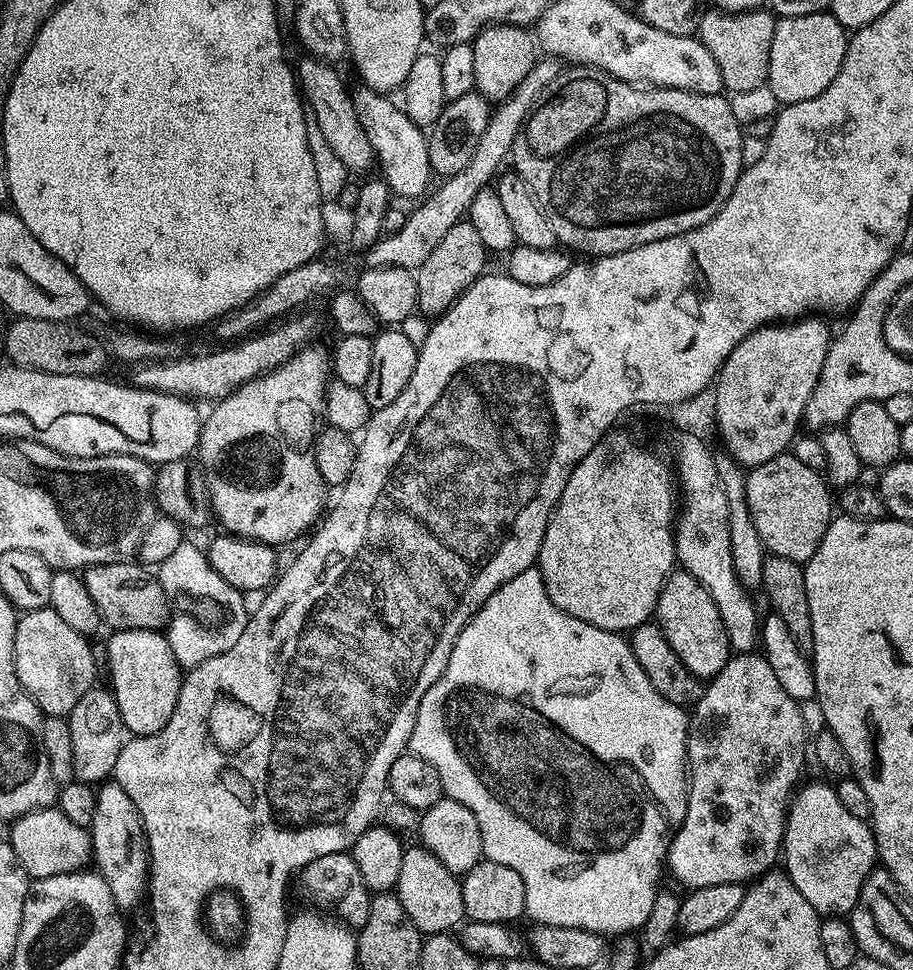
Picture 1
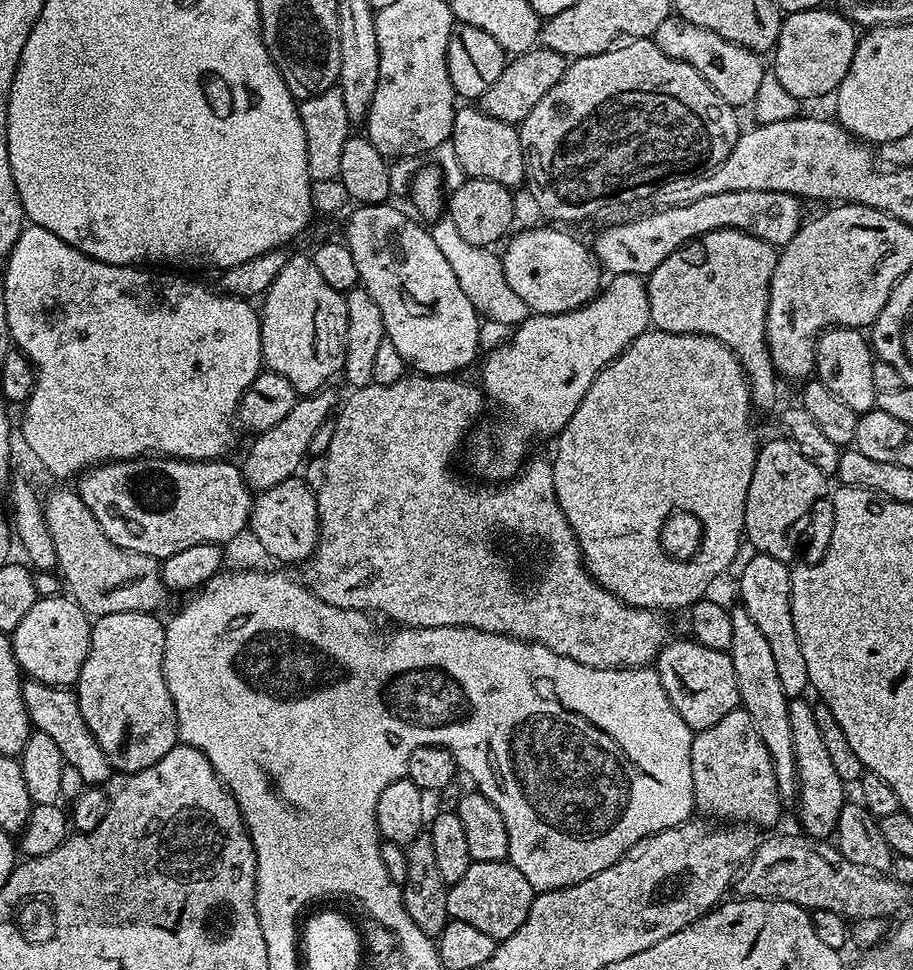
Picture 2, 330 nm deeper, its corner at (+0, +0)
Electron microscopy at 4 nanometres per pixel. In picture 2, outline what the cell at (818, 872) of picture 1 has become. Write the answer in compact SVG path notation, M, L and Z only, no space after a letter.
M792 698L788 701L790 710L790 730L794 734L794 754L796 755L796 777L800 780L798 789L798 805L800 804L800 824L805 833L813 838L828 838L835 833L840 815L846 803L844 791L846 785L842 778L838 778L834 765L830 762L830 754L822 743L822 734L818 730L818 722L814 722L814 707L807 704L807 699Z

